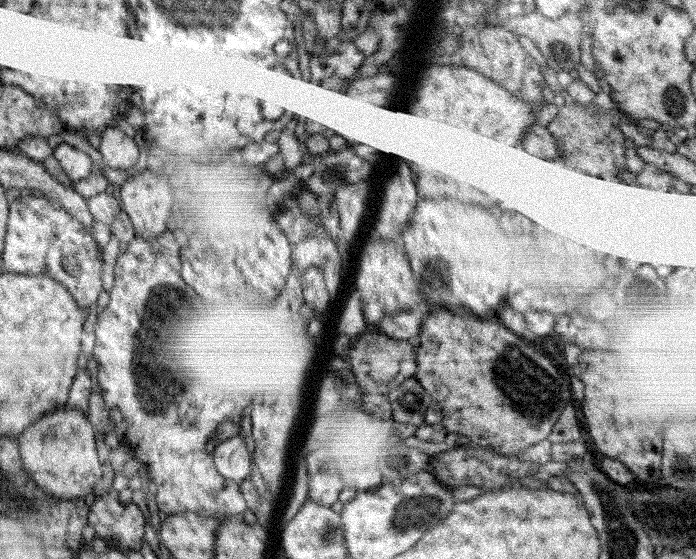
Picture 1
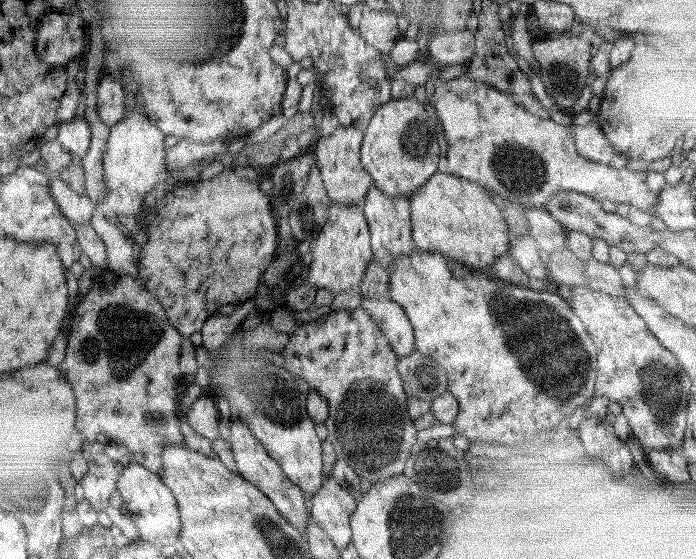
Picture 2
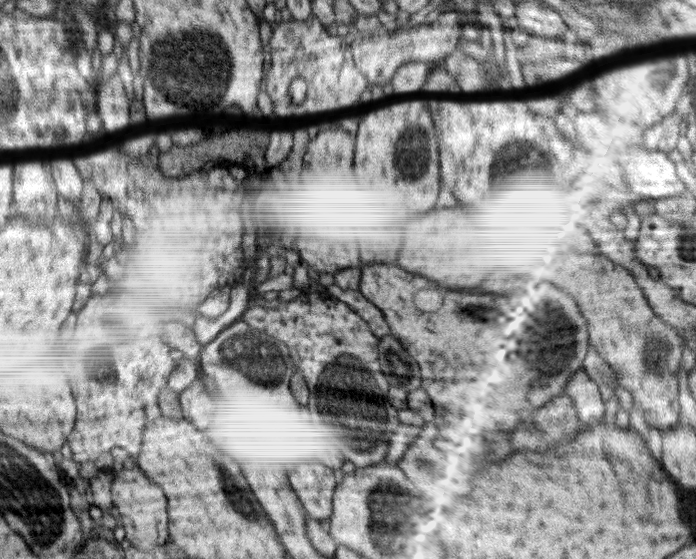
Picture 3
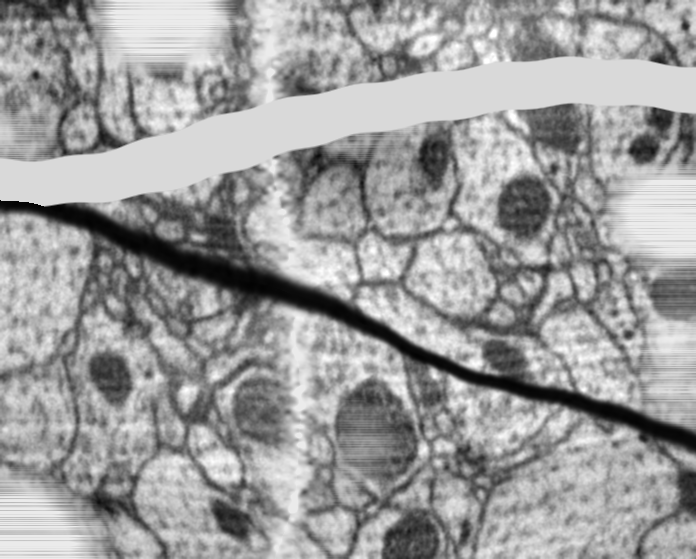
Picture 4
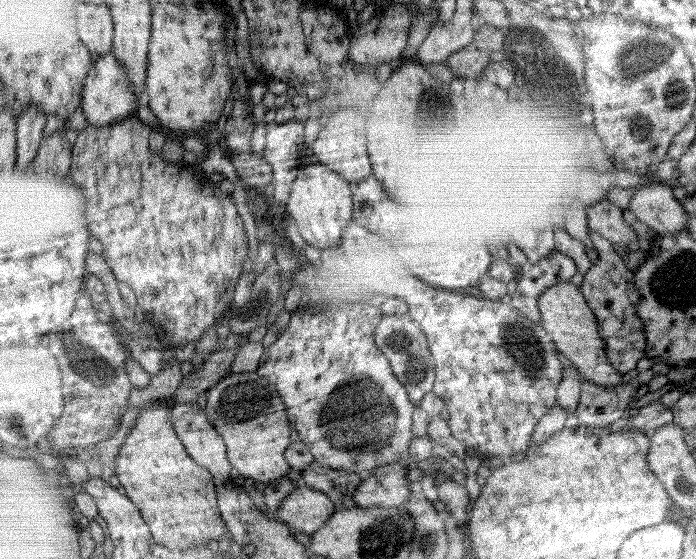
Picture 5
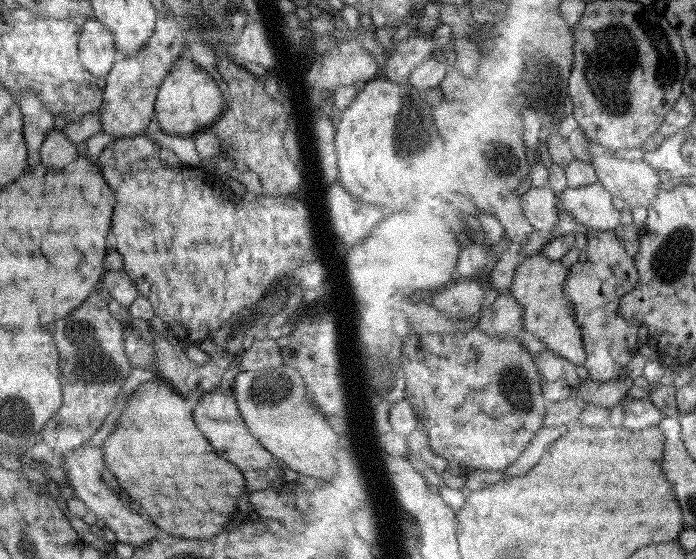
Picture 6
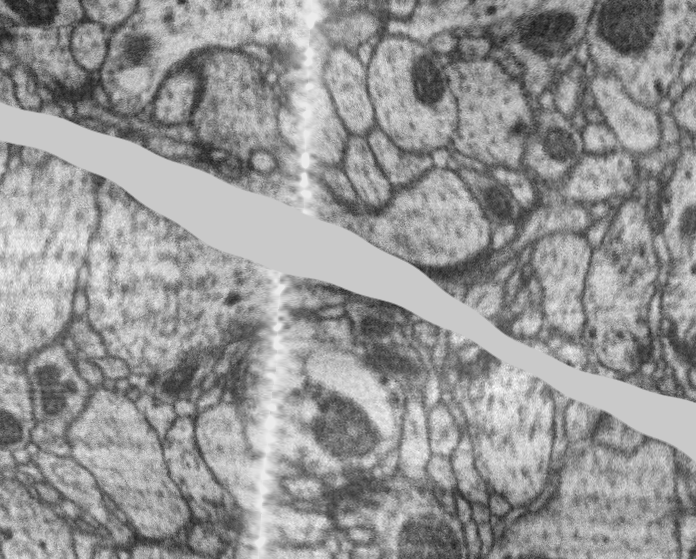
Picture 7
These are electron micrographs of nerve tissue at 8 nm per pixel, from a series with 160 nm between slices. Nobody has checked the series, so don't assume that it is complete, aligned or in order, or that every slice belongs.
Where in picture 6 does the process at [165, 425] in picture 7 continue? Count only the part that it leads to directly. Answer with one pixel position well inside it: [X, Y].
[192, 381]

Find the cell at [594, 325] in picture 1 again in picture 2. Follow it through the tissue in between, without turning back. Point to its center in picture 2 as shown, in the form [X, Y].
[569, 270]

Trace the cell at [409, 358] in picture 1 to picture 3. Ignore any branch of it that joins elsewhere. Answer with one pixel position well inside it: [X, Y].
[372, 315]

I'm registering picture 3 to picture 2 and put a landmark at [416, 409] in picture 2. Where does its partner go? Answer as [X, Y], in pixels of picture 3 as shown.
[396, 393]

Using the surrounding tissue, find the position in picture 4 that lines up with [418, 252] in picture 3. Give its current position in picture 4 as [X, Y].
[432, 274]

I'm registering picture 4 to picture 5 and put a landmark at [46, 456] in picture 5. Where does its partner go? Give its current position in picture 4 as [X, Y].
[45, 478]

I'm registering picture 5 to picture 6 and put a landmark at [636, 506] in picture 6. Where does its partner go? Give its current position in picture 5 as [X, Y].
[630, 494]

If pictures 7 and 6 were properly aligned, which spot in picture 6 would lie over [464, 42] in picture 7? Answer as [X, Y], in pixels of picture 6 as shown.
[461, 81]

